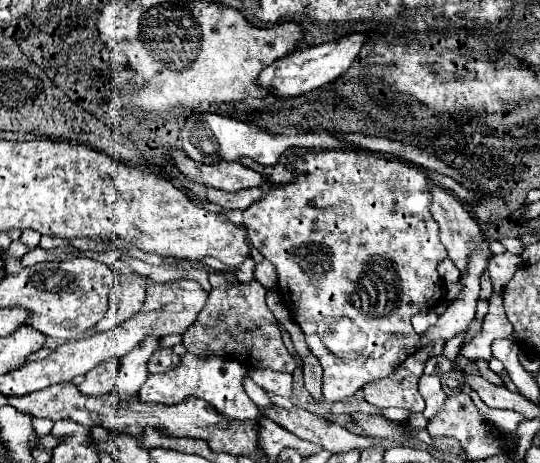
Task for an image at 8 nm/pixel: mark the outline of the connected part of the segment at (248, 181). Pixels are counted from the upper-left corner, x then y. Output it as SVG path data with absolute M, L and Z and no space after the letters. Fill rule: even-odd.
M173 150L175 166L193 182L213 186L219 190L241 190L241 188L261 188L269 190L271 182L243 164L197 164L183 154L183 150Z

